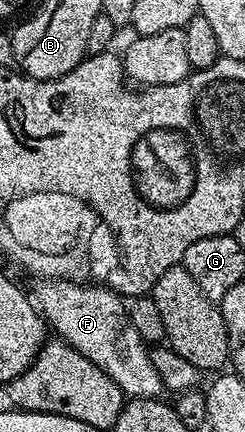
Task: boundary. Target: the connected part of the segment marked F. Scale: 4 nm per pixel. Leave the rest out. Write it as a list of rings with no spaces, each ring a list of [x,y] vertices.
[[[46,279],[41,284],[42,286],[38,289],[38,297],[36,296],[36,308],[42,314],[47,326],[53,332],[54,329],[58,332],[55,334],[61,340],[80,351],[96,367],[100,367],[100,371],[104,371],[104,375],[108,375],[108,379],[112,379],[112,383],[116,383],[122,388],[123,394],[127,398],[161,398],[163,396],[162,380],[156,367],[152,367],[147,342],[143,341],[142,336],[136,331],[136,327],[132,327],[127,302],[115,290],[105,288],[101,284],[98,284],[99,286],[76,285],[78,283],[72,279]]]

